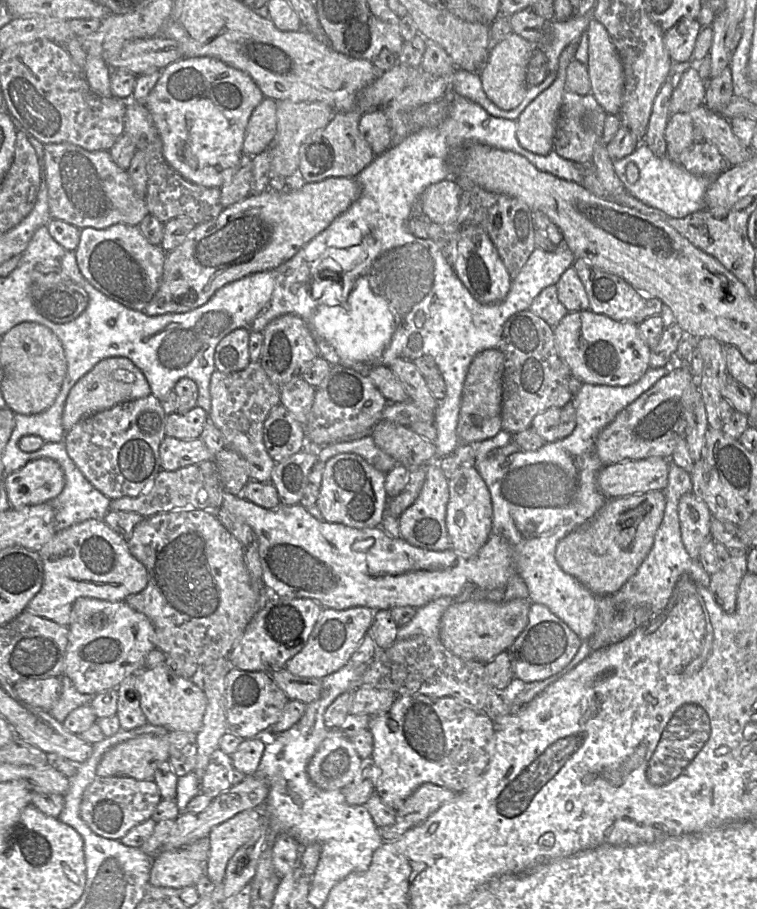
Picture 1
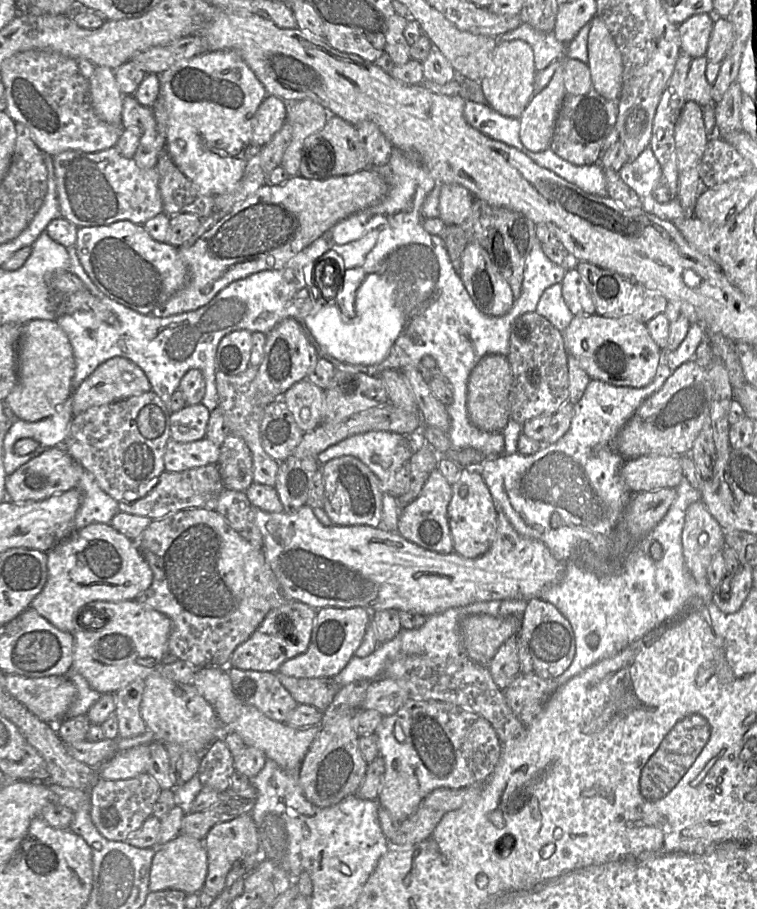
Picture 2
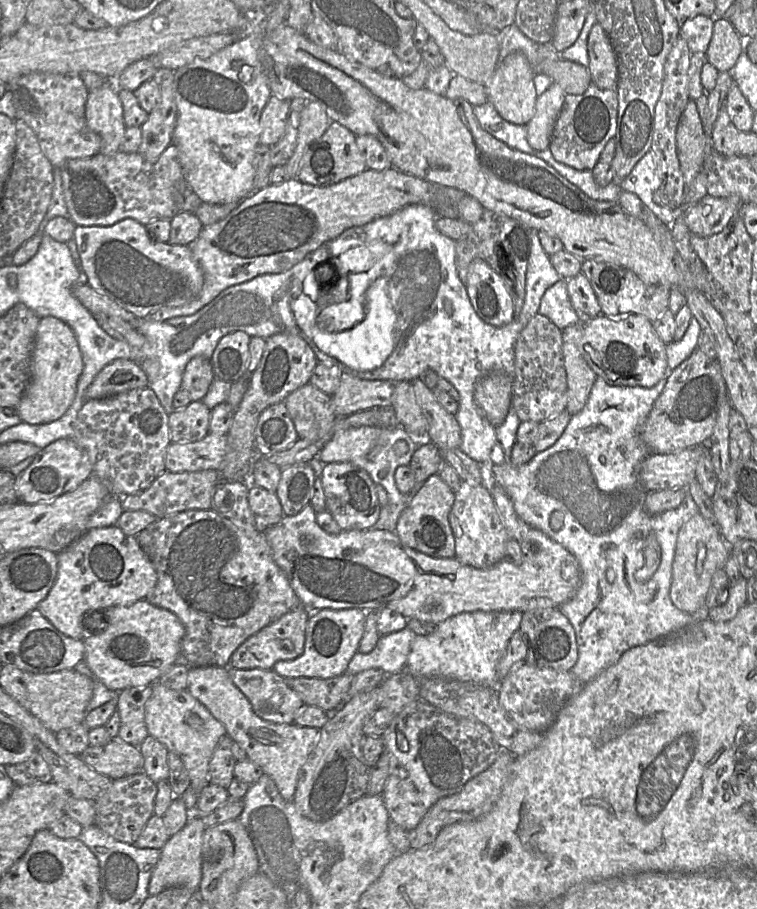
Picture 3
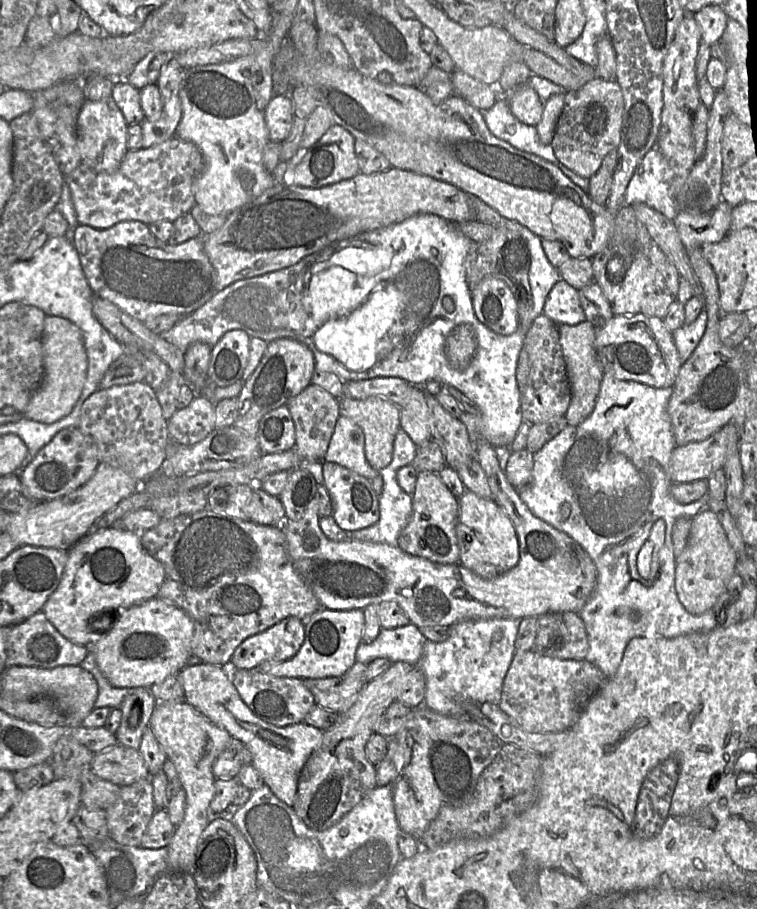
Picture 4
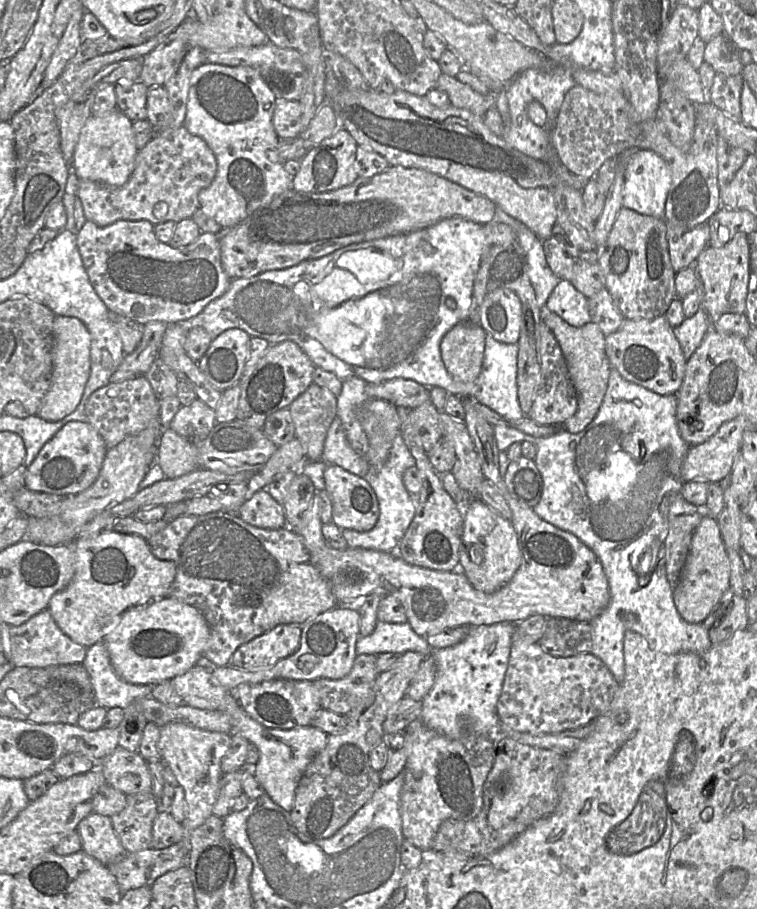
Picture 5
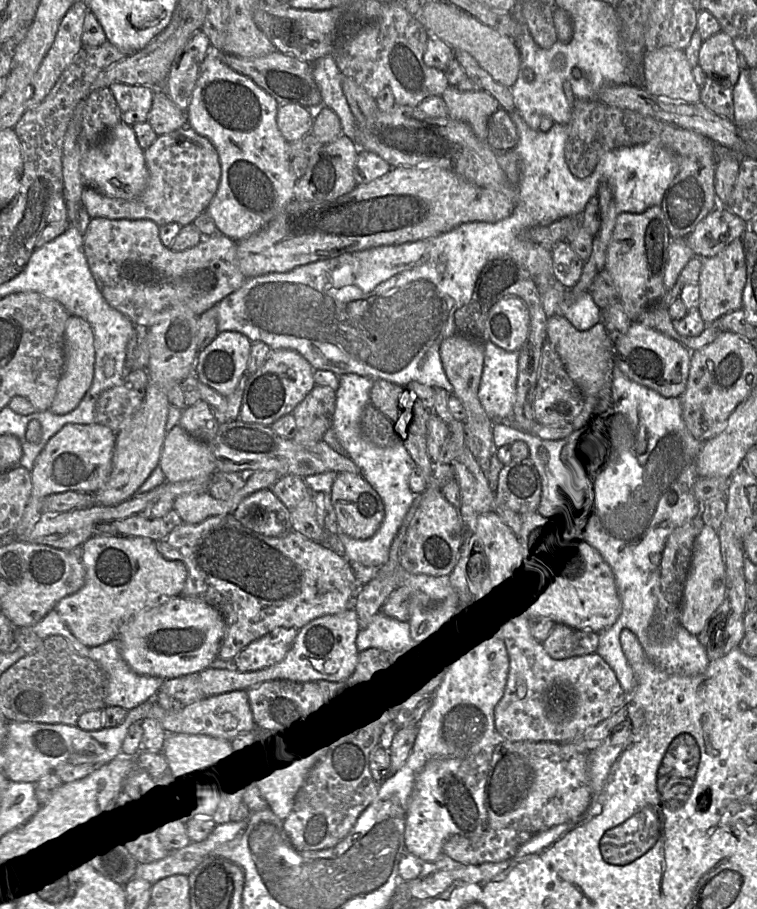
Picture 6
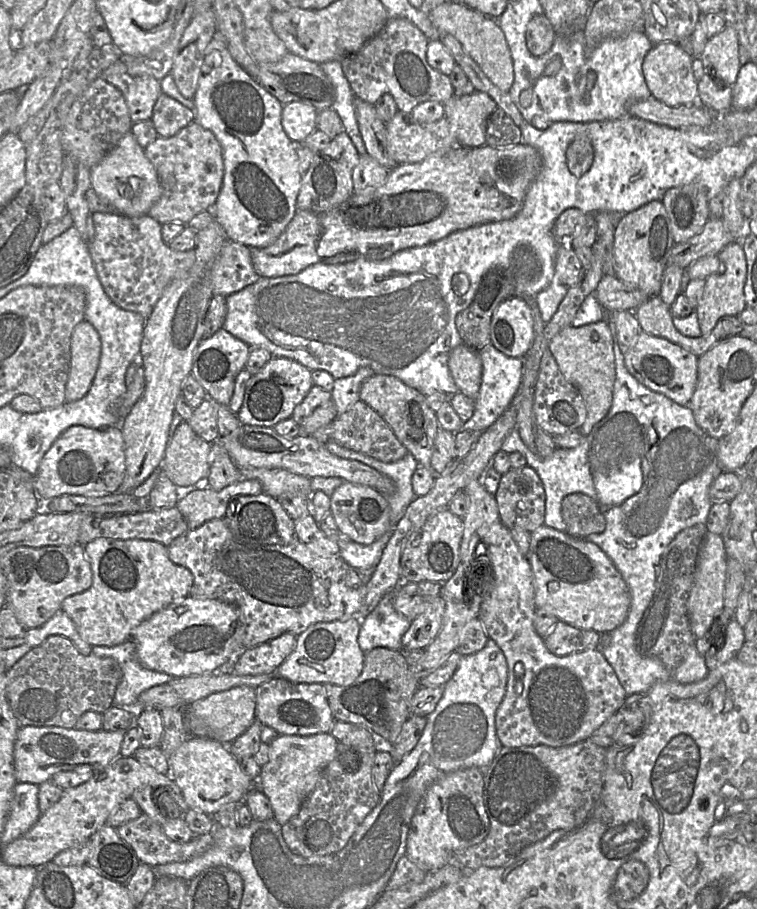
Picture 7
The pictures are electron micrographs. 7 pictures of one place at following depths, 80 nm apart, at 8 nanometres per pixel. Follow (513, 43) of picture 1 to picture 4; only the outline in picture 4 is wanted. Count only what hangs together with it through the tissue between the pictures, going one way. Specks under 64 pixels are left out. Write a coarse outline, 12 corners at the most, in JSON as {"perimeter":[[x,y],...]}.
{"perimeter":[[527,83],[507,94],[512,114],[536,126],[544,104]]}

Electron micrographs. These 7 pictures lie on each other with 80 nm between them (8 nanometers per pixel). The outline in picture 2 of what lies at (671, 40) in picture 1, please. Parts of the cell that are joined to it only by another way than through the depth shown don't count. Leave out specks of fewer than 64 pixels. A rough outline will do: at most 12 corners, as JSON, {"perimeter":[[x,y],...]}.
{"perimeter":[[694,15],[678,25],[680,51],[704,56],[714,15]]}

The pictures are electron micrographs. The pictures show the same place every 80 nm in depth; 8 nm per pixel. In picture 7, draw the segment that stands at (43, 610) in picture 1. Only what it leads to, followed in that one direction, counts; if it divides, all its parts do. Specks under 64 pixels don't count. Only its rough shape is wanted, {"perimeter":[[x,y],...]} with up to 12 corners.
{"perimeter":[[148,540],[83,546],[91,587],[61,611],[113,647],[189,596],[194,578]]}

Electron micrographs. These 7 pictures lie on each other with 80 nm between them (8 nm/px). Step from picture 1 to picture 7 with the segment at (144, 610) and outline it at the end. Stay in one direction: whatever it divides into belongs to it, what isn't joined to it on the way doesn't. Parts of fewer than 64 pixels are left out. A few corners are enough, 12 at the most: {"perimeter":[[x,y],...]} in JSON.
{"perimeter":[[224,518],[167,546],[189,596],[238,612],[237,657],[362,613],[366,584],[298,540]]}

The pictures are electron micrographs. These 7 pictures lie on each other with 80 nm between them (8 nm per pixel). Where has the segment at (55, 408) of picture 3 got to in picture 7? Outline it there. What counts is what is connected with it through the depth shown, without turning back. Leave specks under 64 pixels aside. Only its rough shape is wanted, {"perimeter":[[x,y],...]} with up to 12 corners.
{"perimeter":[[82,321],[71,337],[66,403],[95,378],[101,339]]}

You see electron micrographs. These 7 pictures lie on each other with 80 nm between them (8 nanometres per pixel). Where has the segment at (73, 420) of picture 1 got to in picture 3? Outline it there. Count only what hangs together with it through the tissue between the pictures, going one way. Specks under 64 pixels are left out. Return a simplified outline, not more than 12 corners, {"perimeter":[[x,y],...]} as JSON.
{"perimeter":[[120,358],[97,374],[86,400],[147,386],[140,365]]}

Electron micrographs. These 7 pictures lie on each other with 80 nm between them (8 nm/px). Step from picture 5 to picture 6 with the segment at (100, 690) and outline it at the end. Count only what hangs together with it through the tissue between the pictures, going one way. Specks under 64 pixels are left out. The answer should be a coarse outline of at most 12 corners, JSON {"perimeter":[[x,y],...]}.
{"perimeter":[[118,638],[89,649],[108,675],[105,705],[129,711],[165,681],[124,661]]}

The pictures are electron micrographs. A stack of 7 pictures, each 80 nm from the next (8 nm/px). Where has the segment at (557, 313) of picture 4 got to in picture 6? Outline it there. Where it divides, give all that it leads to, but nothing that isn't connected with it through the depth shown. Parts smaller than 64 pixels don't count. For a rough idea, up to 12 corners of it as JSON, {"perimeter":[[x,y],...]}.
{"perimeter":[[588,292],[562,301],[558,314],[579,331],[601,322]]}

